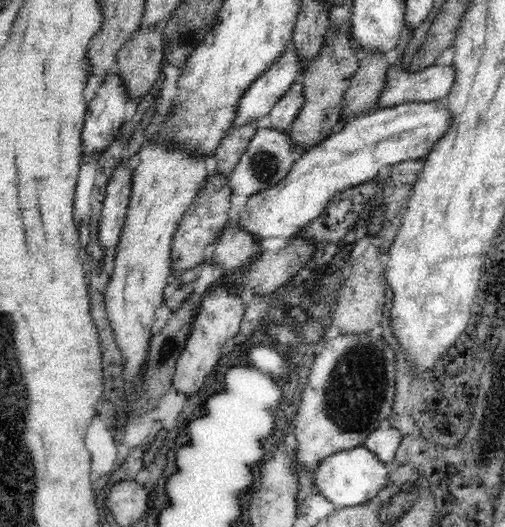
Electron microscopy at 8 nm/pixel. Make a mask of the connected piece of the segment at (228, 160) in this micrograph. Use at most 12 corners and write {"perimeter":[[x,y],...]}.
{"perimeter":[[260,124],[228,130],[214,153],[229,178]]}

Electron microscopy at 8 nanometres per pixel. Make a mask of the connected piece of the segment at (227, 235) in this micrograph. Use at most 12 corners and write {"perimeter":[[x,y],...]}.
{"perimeter":[[225,226],[209,264],[240,274],[262,250],[246,229]]}

